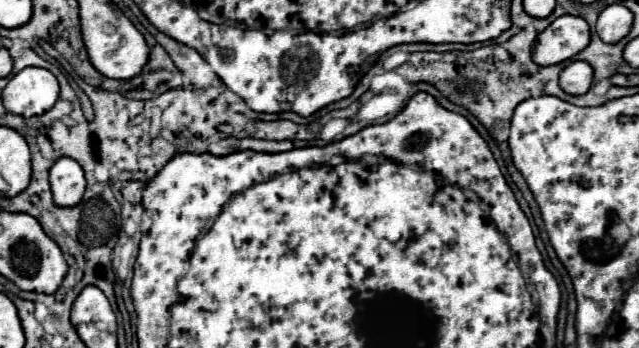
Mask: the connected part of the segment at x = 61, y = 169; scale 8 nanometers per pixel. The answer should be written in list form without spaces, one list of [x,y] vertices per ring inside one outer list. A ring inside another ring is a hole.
[[[59,158],[49,172],[53,202],[59,208],[77,206],[85,192],[83,168],[71,158]]]

